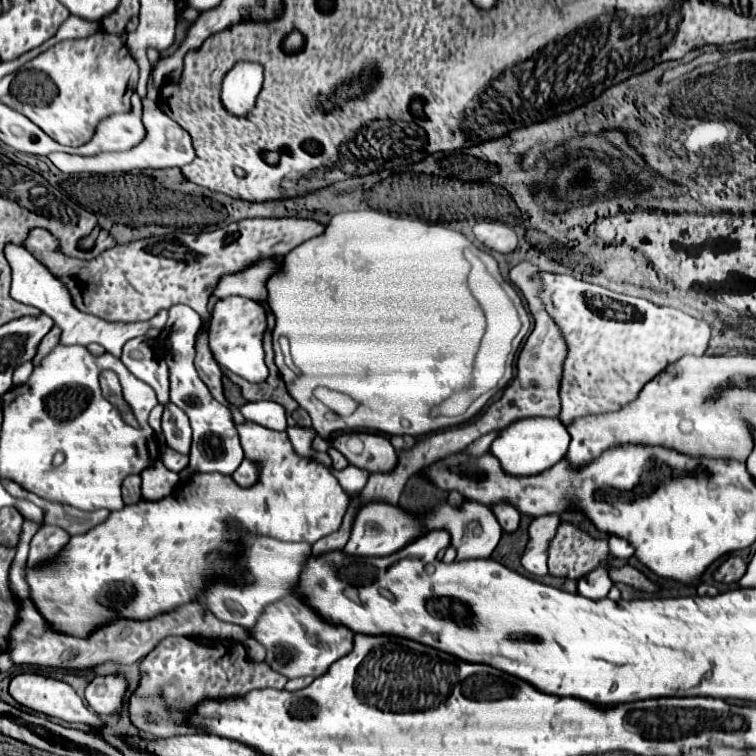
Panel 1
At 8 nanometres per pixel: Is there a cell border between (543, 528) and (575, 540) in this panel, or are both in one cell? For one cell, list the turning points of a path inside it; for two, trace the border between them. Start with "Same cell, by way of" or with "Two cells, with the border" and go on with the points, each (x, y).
Two cells, with the border (549, 574), (547, 567), (548, 548), (561, 523)

